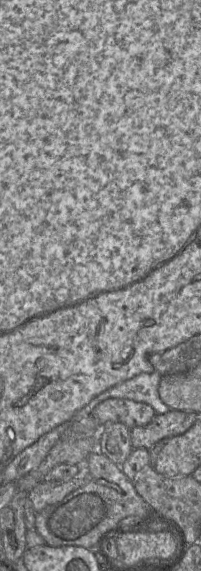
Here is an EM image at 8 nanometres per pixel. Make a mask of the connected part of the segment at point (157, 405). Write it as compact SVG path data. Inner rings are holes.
M155 370L152 373L141 373L133 378L117 384L92 399L89 404L80 409L72 417L80 420L91 415L94 408L104 400L111 398L130 399L150 405L156 414L164 414L170 408L161 400L159 396L159 383L161 375Z

